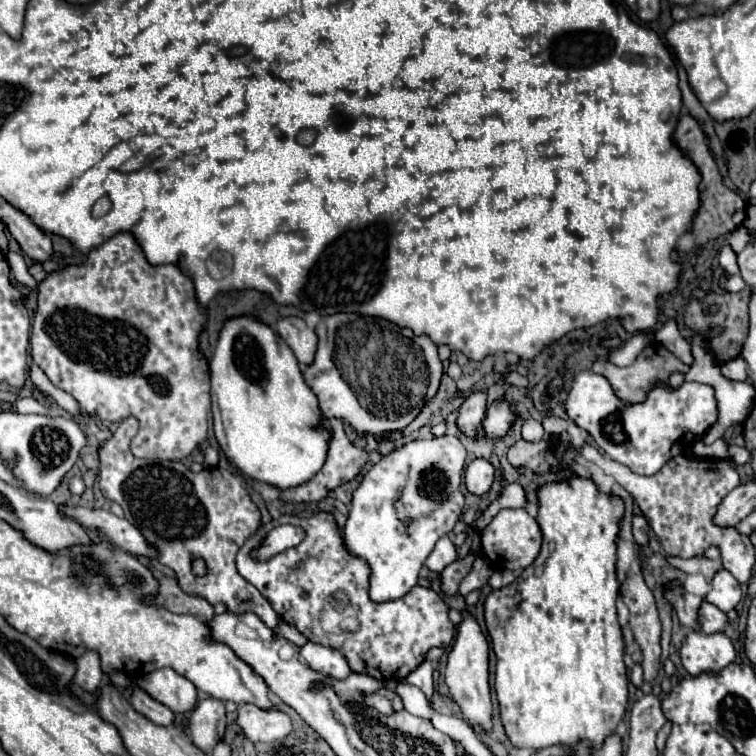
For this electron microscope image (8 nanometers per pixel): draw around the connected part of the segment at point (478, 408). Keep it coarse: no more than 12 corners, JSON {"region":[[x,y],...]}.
{"region":[[486,393],[470,395],[458,411],[456,427],[478,439],[486,415]]}

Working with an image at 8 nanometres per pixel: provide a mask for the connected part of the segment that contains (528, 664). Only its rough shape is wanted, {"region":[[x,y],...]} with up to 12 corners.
{"region":[[538,491],[538,559],[484,601],[518,749],[628,707],[622,499]]}

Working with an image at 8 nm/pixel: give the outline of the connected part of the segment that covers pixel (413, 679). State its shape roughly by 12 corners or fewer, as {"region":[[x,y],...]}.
{"region":[[424,661],[403,681],[420,687],[428,699],[434,695],[432,665]]}

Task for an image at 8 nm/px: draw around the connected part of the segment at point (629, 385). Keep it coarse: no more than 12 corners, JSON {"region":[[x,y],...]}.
{"region":[[648,345],[632,365],[598,359],[618,399],[642,403],[656,383],[690,367],[662,345]]}

